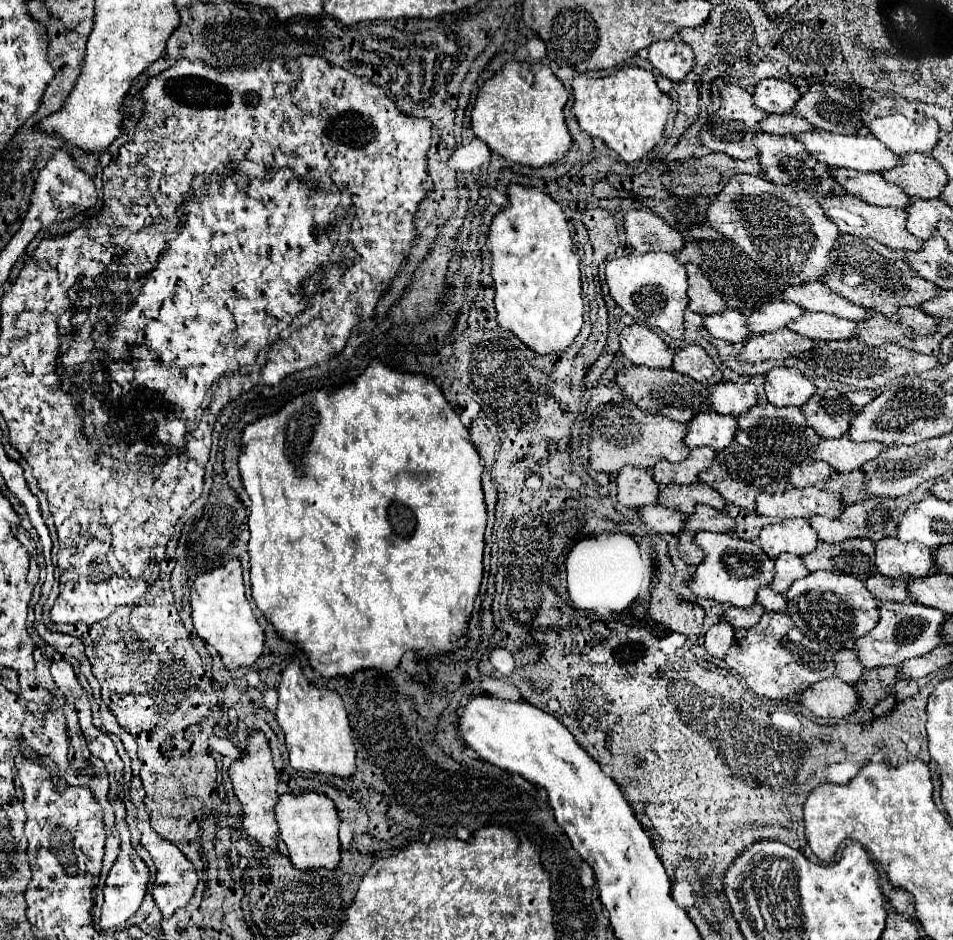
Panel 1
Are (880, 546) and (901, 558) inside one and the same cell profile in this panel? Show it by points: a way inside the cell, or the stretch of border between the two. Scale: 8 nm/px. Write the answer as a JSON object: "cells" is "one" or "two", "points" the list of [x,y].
{"cells":"one","points":[[890,558]]}

